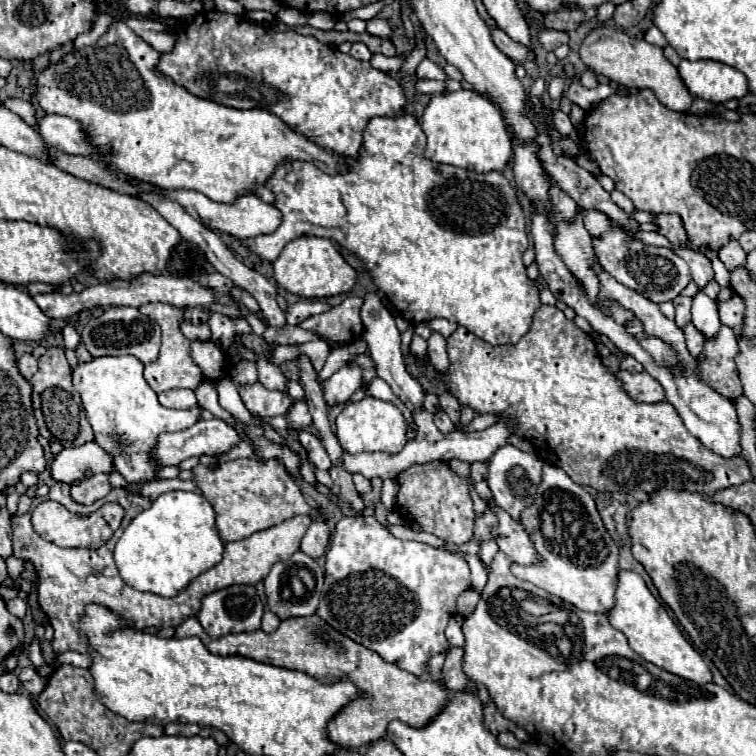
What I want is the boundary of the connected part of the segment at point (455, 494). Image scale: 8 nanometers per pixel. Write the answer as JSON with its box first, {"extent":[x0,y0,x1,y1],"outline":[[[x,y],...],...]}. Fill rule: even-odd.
{"extent":[397,460,489,544],"outline":[[[443,460],[413,464],[411,468],[399,472],[397,476],[399,484],[397,508],[409,522],[417,522],[423,532],[435,534],[437,538],[451,544],[467,544],[473,538],[473,520],[475,520],[475,508],[469,490],[479,480],[487,480],[487,472],[489,472],[487,462],[471,464],[469,476],[459,476]]]}

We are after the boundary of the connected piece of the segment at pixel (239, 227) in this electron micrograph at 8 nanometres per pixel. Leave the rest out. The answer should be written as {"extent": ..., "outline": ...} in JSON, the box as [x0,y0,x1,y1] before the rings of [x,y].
{"extent":[141,184,283,240],"outline":[[[141,184],[141,190],[157,190],[157,192],[165,194],[167,198],[179,202],[195,220],[203,222],[207,228],[219,230],[219,232],[229,234],[237,240],[247,240],[247,238],[255,238],[261,234],[271,234],[281,226],[281,220],[283,220],[283,214],[279,212],[279,208],[259,200],[255,194],[241,196],[233,204],[217,204],[217,202],[209,200],[207,196],[203,196],[201,192],[195,192],[195,190],[161,190],[161,188],[149,186],[149,184]]]}

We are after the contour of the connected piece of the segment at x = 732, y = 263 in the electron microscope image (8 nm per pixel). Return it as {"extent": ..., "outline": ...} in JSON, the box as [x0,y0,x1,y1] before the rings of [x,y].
{"extent":[719,240,745,270],"outline":[[[731,240],[731,244],[727,244],[727,246],[723,246],[719,252],[719,260],[727,266],[727,270],[737,270],[737,268],[741,268],[743,264],[745,264],[745,252],[743,252],[743,248],[739,248],[739,244],[737,244],[737,240]]]}

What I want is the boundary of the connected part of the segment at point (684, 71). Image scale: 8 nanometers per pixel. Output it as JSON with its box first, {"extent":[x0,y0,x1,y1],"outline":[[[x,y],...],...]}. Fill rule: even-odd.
{"extent":[679,60,749,104],"outline":[[[681,60],[681,64],[679,64],[679,76],[683,78],[687,90],[693,96],[697,96],[701,100],[707,100],[707,102],[715,102],[715,104],[723,104],[723,102],[733,100],[733,98],[739,100],[739,98],[743,98],[749,92],[747,78],[739,70],[735,70],[735,68],[727,66],[727,64],[715,62],[715,60],[697,60],[697,62]]]}

